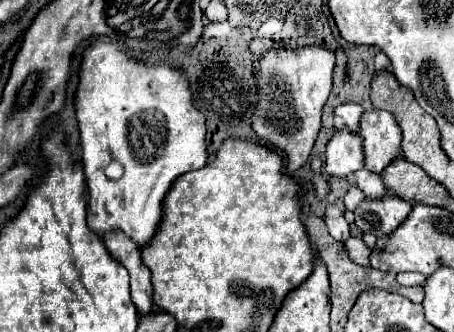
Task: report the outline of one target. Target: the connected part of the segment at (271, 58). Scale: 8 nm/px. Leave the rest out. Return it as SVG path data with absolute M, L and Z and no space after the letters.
M278 46L266 50L258 58L256 66L256 106L252 114L252 128L260 140L284 152L288 158L286 170L294 172L302 168L312 152L316 136L320 132L322 108L332 90L334 52L322 46Z

